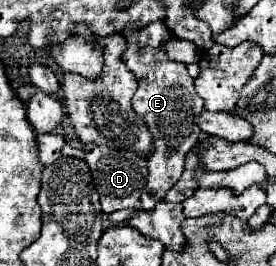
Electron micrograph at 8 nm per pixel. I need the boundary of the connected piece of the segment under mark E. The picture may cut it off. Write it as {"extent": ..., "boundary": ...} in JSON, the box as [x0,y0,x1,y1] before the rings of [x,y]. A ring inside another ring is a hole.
{"extent":[121,21,203,211],"boundary":[[[153,21],[145,25],[145,29],[123,31],[127,47],[121,55],[121,61],[139,81],[139,89],[133,95],[133,111],[145,121],[153,135],[155,149],[149,155],[149,177],[147,185],[141,193],[141,209],[153,211],[159,201],[167,195],[167,191],[177,183],[183,173],[183,159],[187,151],[197,145],[201,129],[195,119],[203,109],[203,99],[197,95],[193,87],[193,77],[187,73],[187,65],[171,61],[165,51],[165,41],[173,35],[163,21]]]}

